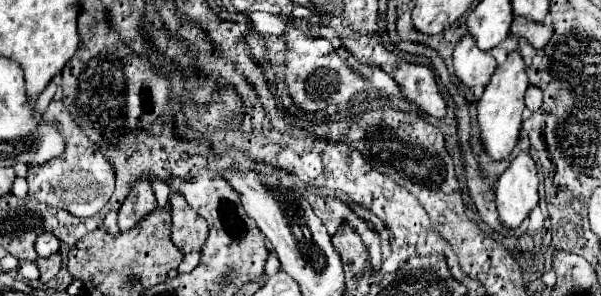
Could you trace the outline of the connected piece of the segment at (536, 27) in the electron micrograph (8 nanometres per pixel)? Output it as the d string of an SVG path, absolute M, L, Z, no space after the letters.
M517 16L517 18L513 20L513 24L511 24L511 34L525 38L525 40L529 40L535 48L539 48L539 46L545 46L547 40L551 38L553 26L543 24L543 22L533 22L533 20L527 20L527 18L523 18L523 16Z

